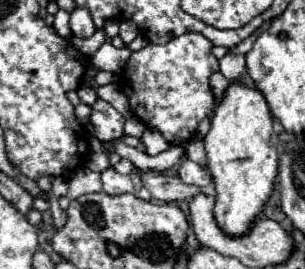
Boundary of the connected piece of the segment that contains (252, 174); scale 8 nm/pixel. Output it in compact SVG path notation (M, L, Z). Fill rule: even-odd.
M234 82L224 94L220 106L216 106L210 132L204 138L206 154L208 154L208 168L216 188L216 204L214 204L214 218L226 236L246 236L250 232L250 224L260 218L278 176L278 136L272 130L272 114L260 90L248 86L244 82Z

